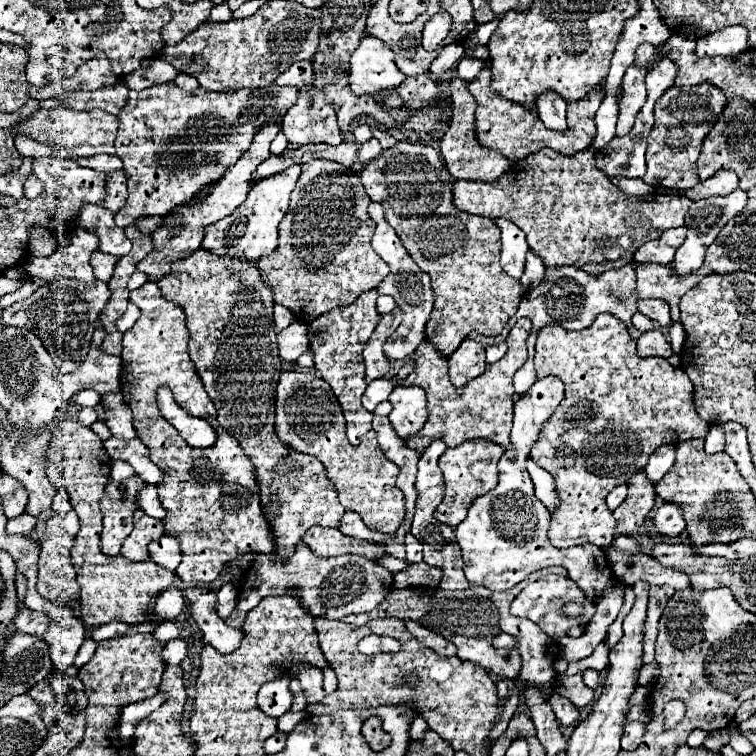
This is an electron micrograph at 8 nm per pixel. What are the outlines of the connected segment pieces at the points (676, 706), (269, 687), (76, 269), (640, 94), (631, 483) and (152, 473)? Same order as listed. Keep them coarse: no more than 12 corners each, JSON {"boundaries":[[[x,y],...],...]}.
{"boundaries":[[[685,704],[665,706],[665,728],[673,728],[685,714]],[[289,676],[261,686],[257,708],[271,718],[291,710]],[[77,228],[49,258],[29,258],[25,272],[53,280],[93,282],[89,264],[99,240]],[[645,72],[623,76],[617,136],[625,136],[645,104]],[[645,472],[627,480],[629,494],[613,516],[619,534],[637,532],[655,506]],[[109,438],[105,450],[113,460],[129,462],[145,484],[157,484],[163,470],[149,458],[139,438]]]}

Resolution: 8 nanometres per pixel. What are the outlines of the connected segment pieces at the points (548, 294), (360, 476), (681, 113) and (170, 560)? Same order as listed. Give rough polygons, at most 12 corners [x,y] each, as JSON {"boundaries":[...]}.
{"boundaries":[[[633,264],[591,276],[547,268],[515,320],[529,316],[529,356],[541,328],[583,330],[603,312],[631,324]],[[281,372],[275,432],[339,502],[395,536],[405,500],[375,432],[353,446],[331,386]],[[669,88],[655,104],[647,174],[655,188],[691,190],[697,158],[725,94]],[[161,536],[149,544],[149,558],[165,570],[181,562],[179,542]]]}

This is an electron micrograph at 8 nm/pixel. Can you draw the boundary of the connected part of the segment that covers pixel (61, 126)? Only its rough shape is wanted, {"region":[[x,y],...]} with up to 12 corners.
{"region":[[39,110],[15,132],[79,157],[113,155],[117,116]]}

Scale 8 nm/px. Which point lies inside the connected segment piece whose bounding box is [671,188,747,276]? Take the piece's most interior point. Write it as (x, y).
(705, 218)

